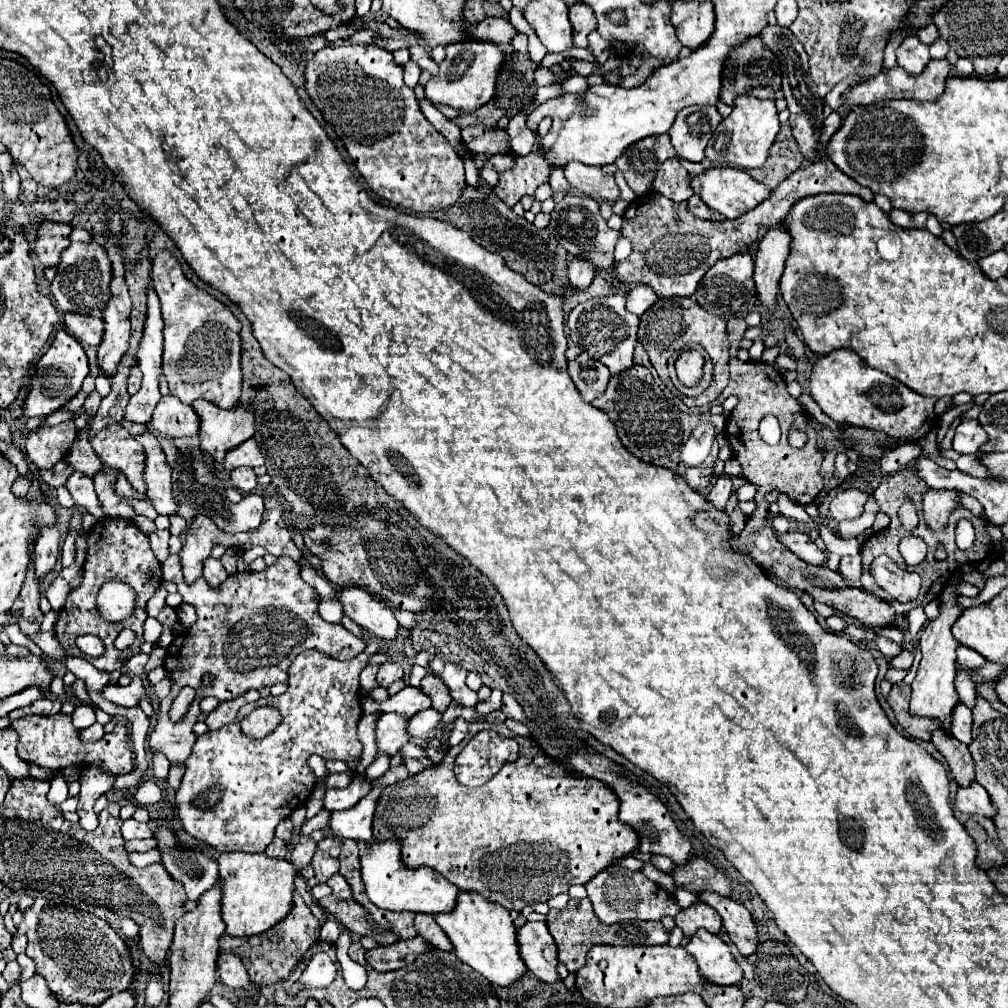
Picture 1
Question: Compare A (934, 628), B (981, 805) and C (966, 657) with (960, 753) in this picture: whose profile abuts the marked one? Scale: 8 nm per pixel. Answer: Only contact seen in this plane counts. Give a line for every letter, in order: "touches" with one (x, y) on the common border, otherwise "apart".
A: touches (944, 732)
B: touches (968, 786)
C: apart

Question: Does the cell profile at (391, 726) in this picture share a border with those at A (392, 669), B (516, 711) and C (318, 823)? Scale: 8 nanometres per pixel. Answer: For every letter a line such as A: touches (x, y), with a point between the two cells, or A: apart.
A: apart
B: apart
C: apart

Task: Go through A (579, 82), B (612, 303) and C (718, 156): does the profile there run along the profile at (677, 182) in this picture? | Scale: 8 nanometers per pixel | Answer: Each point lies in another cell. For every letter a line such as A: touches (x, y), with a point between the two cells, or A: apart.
A: apart
B: apart
C: apart

